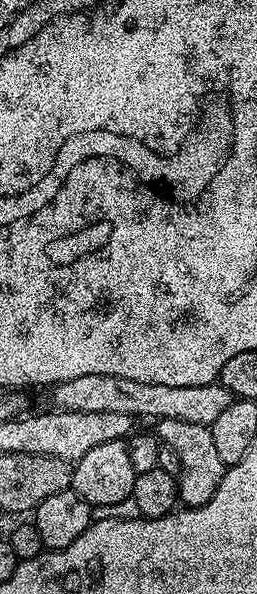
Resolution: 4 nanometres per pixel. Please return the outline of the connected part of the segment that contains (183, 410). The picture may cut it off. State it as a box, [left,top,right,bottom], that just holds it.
[49,375,232,425]

